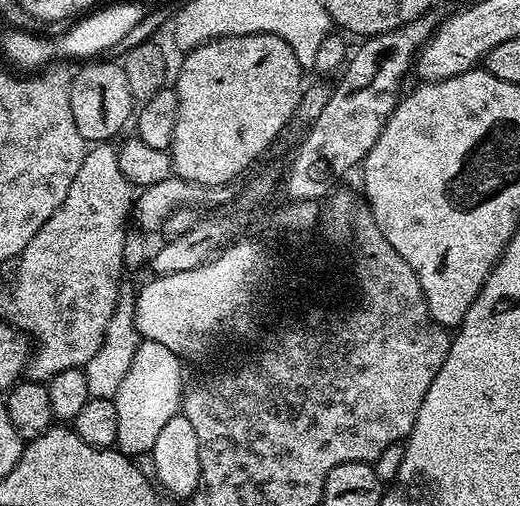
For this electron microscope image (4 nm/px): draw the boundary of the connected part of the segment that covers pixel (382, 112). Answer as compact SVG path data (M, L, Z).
M422 16L397 30L366 37L360 43L362 46L352 51L319 120L312 122L298 141L302 142L285 170L285 194L289 202L321 200L348 170L356 166L358 169L364 163L367 152L379 140L379 132L383 132L385 122L398 104L401 81L411 74L422 46L439 25L438 19L429 17Z

